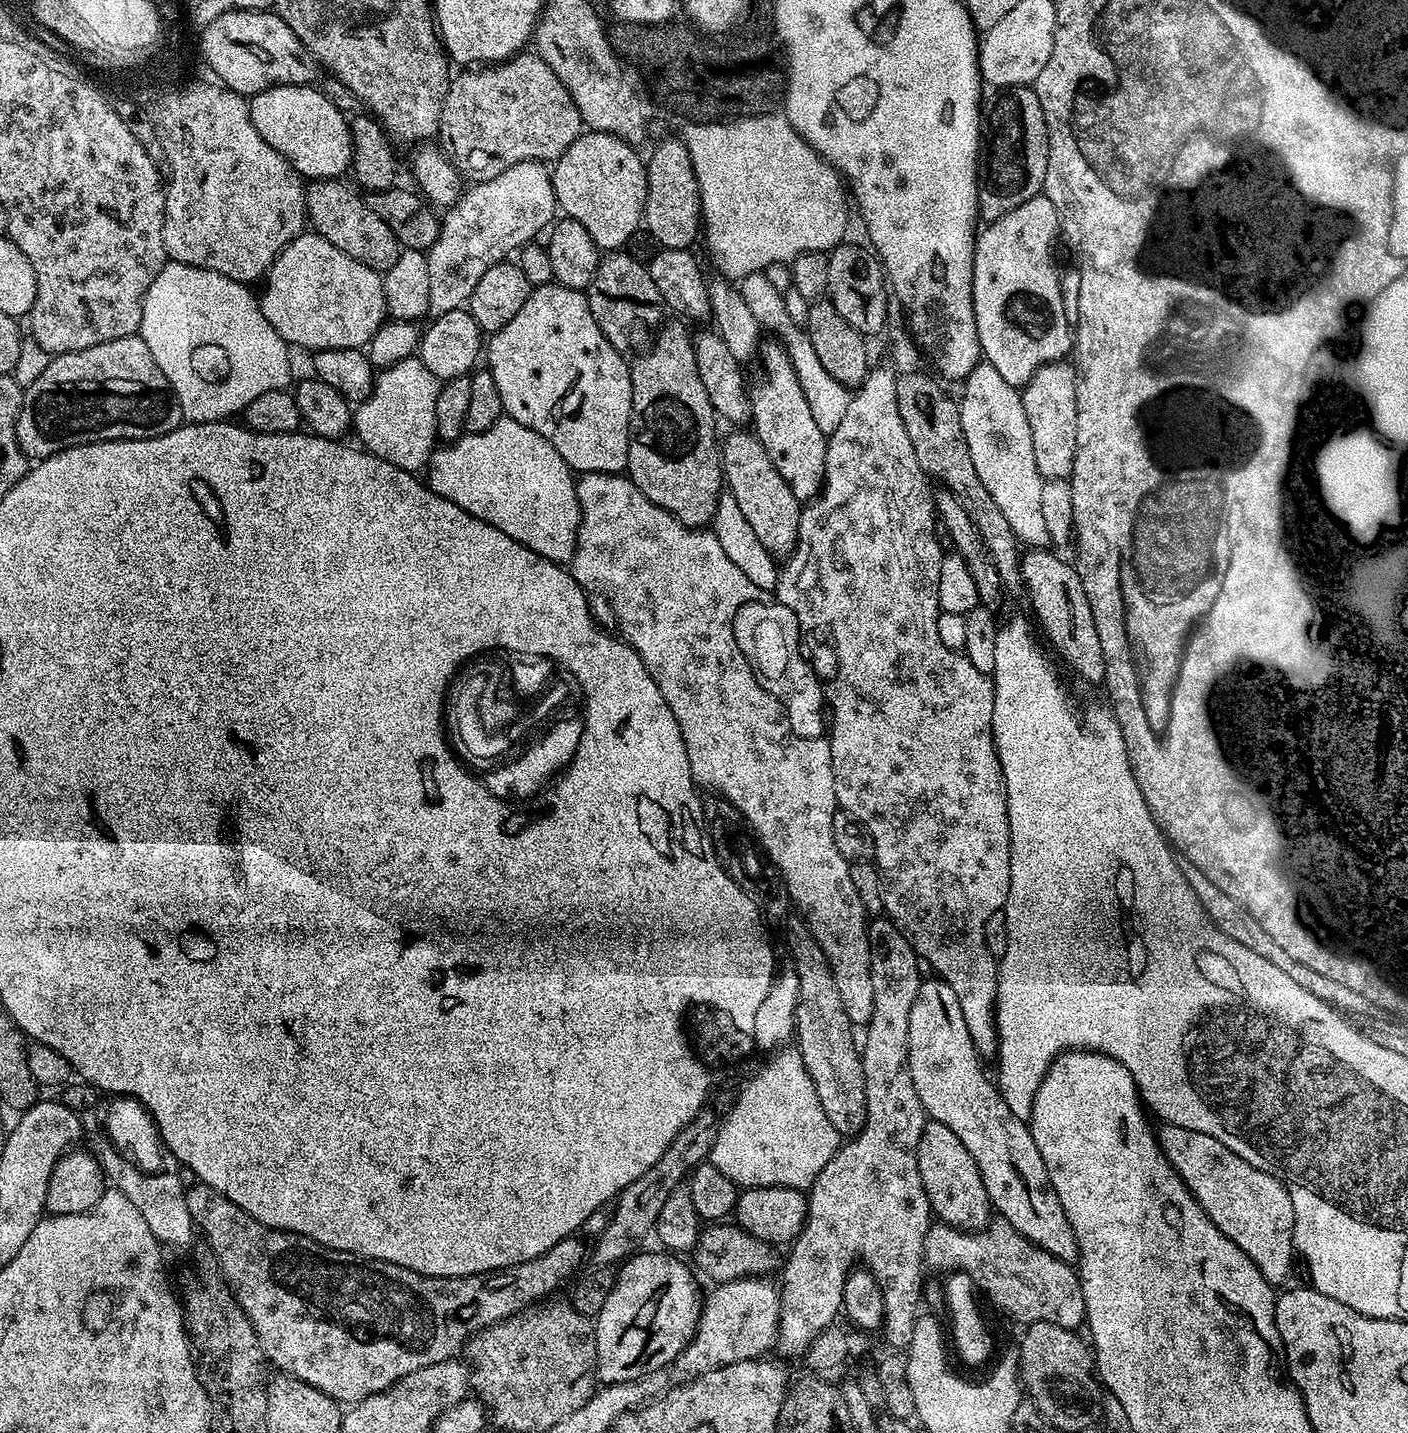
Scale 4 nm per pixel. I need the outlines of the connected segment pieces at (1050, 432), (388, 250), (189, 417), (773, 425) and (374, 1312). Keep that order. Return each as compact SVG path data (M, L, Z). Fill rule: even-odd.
M1067 359L1044 364L1020 392L1030 422L1030 439L1034 442L1034 462L1045 480L1068 480L1074 470L1074 454L1078 438L1076 409L1076 369Z
M339 179L314 180L307 185L308 220L311 231L318 233L326 242L338 246L342 254L350 254L362 266L370 266L375 272L385 273L398 262L402 251L394 230L370 210L367 199L359 191L351 192Z
M168 262L165 263L164 268L158 274L158 278L154 278L150 290L146 290L146 298L142 306L142 322L138 334L146 342L146 346L150 346L150 354L154 354L154 362L158 362L158 370L162 370L166 382L170 382L174 394L182 406L185 421L193 424L231 421L233 418L239 417L244 408L250 406L250 402L254 402L254 398L259 398L262 394L270 394L270 390L287 389L293 383L292 360L288 357L290 346L280 337L278 330L274 330L274 326L270 326L270 322L266 322L266 318L260 309L259 299L255 295L252 297L252 292L248 288L251 287L245 286L241 281L226 278L214 270Z
M779 342L767 344L758 352L758 364L764 367L764 373L761 374L760 381L753 383L750 388L750 424L756 439L764 447L766 454L770 454L774 470L782 474L794 498L801 502L811 502L819 497L824 486L828 436L818 430L818 422L814 422L814 414L810 414L810 402L806 402L806 394L802 394L802 386L798 382L798 376L794 374L788 351Z
M199 1182L192 1184L186 1191L186 1210L190 1210L190 1218L198 1229L199 1235L200 1232L204 1235L204 1240L208 1243L213 1258L216 1259L217 1266L215 1265L215 1267L218 1269L219 1275L224 1277L224 1283L228 1285L232 1297L236 1299L238 1306L242 1306L246 1318L250 1318L250 1322L260 1339L267 1363L271 1367L273 1364L277 1373L298 1378L310 1386L322 1390L322 1394L326 1394L331 1400L343 1402L348 1406L356 1404L362 1398L370 1398L370 1394L378 1394L382 1390L386 1390L392 1384L397 1384L402 1378L414 1374L414 1370L434 1366L434 1362L446 1362L453 1359L459 1353L456 1351L459 1348L461 1351L467 1345L473 1333L489 1328L491 1324L498 1324L501 1320L507 1320L508 1317L516 1315L517 1312L525 1311L537 1302L548 1298L543 1298L543 1296L550 1295L559 1284L566 1283L565 1285L567 1285L581 1271L582 1265L580 1263L586 1260L586 1244L585 1248L583 1244L585 1241L576 1236L567 1236L562 1242L550 1246L550 1250L546 1250L546 1254L538 1254L538 1258L530 1258L530 1262L515 1264L498 1272L478 1276L423 1276L414 1270L394 1266L390 1262L365 1260L363 1256L355 1256L349 1252L339 1252L333 1248L327 1248L314 1242L308 1236L299 1236L297 1232L283 1232L277 1228L266 1226L262 1222L258 1222L258 1218L246 1214L246 1210L234 1206L234 1202L230 1202L230 1198L218 1194L218 1190Z

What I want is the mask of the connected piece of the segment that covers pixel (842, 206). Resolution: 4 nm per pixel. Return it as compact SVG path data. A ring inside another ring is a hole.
M775 114L774 117L771 119L763 119L763 120L750 120L746 116L741 116L739 118L732 118L729 119L727 122L696 122L693 123L691 126L688 126L688 129L685 130L684 133L682 133L682 139L687 146L687 148L690 150L690 160L692 162L692 165L694 166L694 172L696 174L696 181L698 182L698 190L700 191L700 210L703 213L703 227L704 227L704 240L706 236L706 240L708 242L708 248L712 254L712 258L714 260L714 264L719 272L717 272L721 277L724 277L725 279L729 279L733 282L738 282L746 277L748 277L752 273L761 272L767 270L767 268L775 265L775 264L788 264L791 263L793 260L795 260L797 257L802 255L802 253L808 253L808 252L822 252L827 253L829 251L832 251L833 248L835 248L837 245L843 243L843 240L845 239L845 232L846 232L846 226L848 224L848 208L850 212L850 196L849 193L846 191L846 184L845 181L842 179L839 172L836 171L835 168L831 168L829 164L824 161L824 159L821 158L812 148L811 146L803 140L802 137L798 133L796 133L795 130L792 129L792 123L788 121L787 116L783 114Z

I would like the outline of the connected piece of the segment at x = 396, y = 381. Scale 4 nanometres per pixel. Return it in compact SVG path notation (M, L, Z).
M415 355L408 356L402 362L383 369L377 375L372 393L363 402L355 405L352 414L354 436L356 432L357 438L361 440L357 441L364 451L373 452L378 458L413 474L427 469L428 459L431 458L438 444L434 409L438 407L438 394L441 387L441 380L434 374L430 374L430 370L426 370L426 366Z

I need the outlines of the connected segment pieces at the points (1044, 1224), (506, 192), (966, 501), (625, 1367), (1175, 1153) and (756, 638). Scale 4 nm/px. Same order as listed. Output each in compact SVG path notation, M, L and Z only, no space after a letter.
M921 979L918 998L914 998L914 1006L910 1006L908 1065L914 1090L918 1090L918 1102L922 1102L925 1113L931 1119L954 1130L959 1141L966 1146L970 1157L977 1163L978 1174L982 1176L989 1202L999 1219L1010 1222L1010 1226L1014 1226L1018 1234L1022 1234L1031 1244L1046 1250L1054 1258L1075 1261L1078 1256L1076 1239L1062 1210L1062 1202L1058 1202L1058 1194L1054 1194L1052 1184L1048 1181L1046 1162L1042 1162L1042 1154L1038 1154L1038 1146L1034 1146L1031 1127L1019 1120L1011 1112L1010 1106L1006 1106L1006 1102L1002 1102L1002 1094L996 1089L989 1073L988 1076L984 1073L984 1068L980 1065L983 1064L982 1058L974 1050L974 1042L970 1042L966 1018L962 1018L962 1009L958 1007L958 997L954 995L954 990L950 990L944 980L931 979Z
M527 160L510 166L510 170L502 170L498 178L482 180L463 189L460 199L443 213L438 242L430 246L426 253L430 266L429 317L435 318L450 314L450 310L464 308L474 294L474 286L478 286L479 279L491 266L503 263L509 257L508 254L513 255L525 244L537 239L536 236L553 223L558 205L552 175L545 161Z
M908 372L897 375L898 414L902 414L902 422L906 426L906 434L910 434L910 446L914 446L914 454L918 458L920 468L933 481L949 488L962 502L966 514L978 526L978 534L982 534L982 542L992 553L992 561L1004 583L1004 591L1009 597L1025 595L1024 579L1020 573L1021 551L1018 541L1010 530L1010 522L998 510L994 498L982 482L978 482L978 474L974 471L974 462L970 462L970 450L966 446L966 434L962 434L960 406L944 393L945 385L939 379L931 380L920 372Z
M663 1251L633 1254L619 1265L614 1290L606 1298L606 1306L594 1318L596 1326L596 1370L601 1385L621 1384L665 1371L682 1354L684 1347L692 1340L700 1321L702 1292L692 1277L693 1269L683 1264L676 1254Z
M1164 1124L1158 1132L1160 1148L1166 1154L1170 1166L1182 1178L1182 1182L1188 1188L1188 1193L1195 1198L1202 1206L1202 1210L1262 1270L1262 1278L1266 1278L1273 1286L1280 1286L1280 1283L1288 1276L1288 1270L1292 1266L1292 1256L1294 1257L1294 1230L1296 1229L1296 1219L1294 1218L1294 1202L1290 1202L1290 1194L1286 1186L1277 1176L1266 1174L1258 1170L1258 1166L1250 1166L1246 1158L1238 1158L1234 1150L1222 1146L1218 1138L1210 1134L1198 1134L1198 1130L1186 1130L1182 1126Z
M752 601L739 608L731 622L735 644L748 660L756 681L783 705L791 732L801 740L821 739L828 726L826 692L823 692L813 668L802 656L800 621L790 608L777 602L765 602Z

